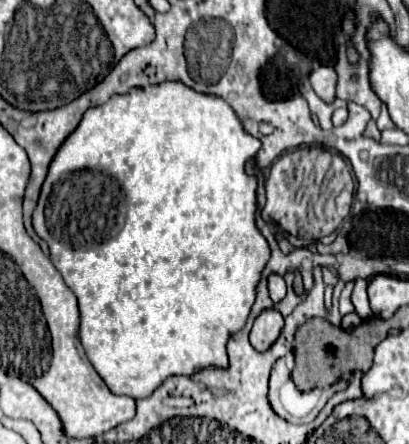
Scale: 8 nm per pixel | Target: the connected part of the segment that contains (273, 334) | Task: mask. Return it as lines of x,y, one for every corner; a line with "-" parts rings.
266,309
262,311
254,325
252,325
252,331
250,331
250,343
256,351
266,351
270,349
276,339
280,337
282,333
282,327
284,327
284,317
280,311
276,309

